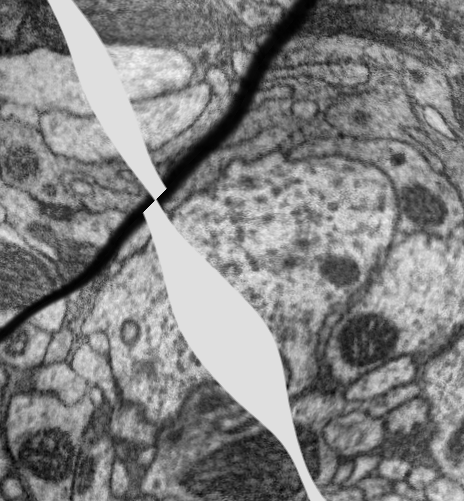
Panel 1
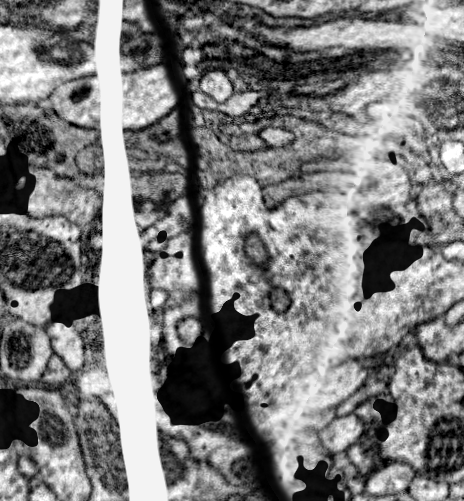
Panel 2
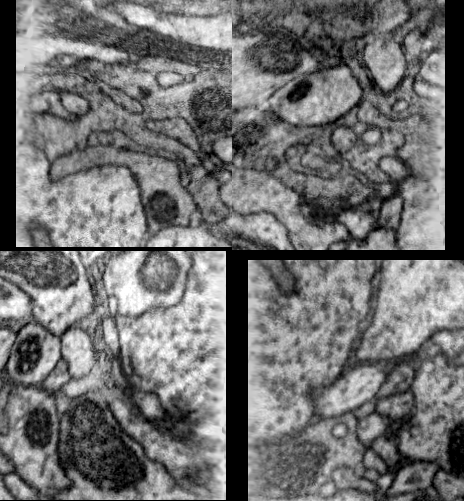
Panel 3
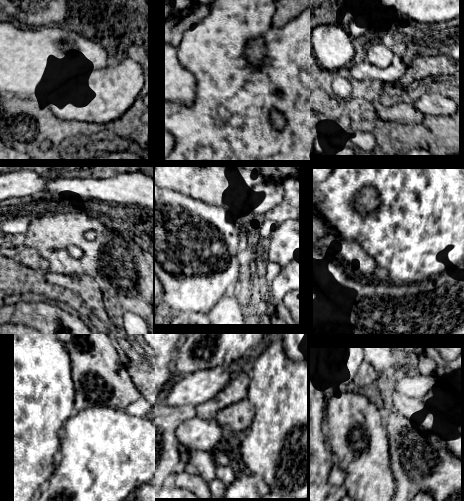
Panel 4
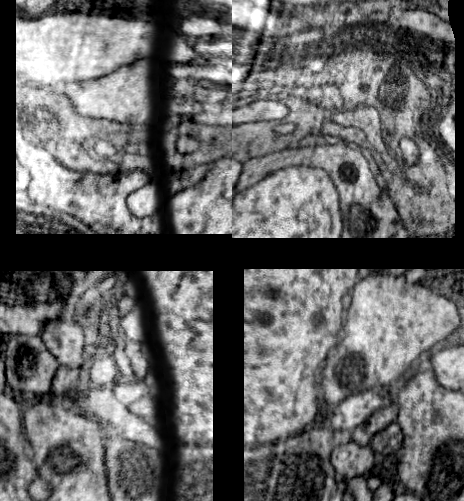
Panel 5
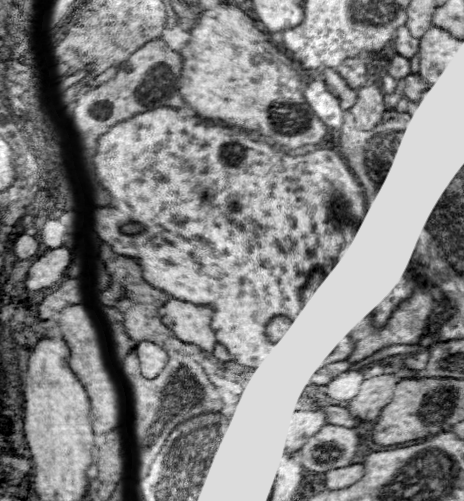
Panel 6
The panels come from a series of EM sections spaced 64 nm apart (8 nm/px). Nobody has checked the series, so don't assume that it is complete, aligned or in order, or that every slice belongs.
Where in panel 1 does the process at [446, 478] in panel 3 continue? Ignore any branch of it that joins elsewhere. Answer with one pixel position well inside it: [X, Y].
[451, 496]

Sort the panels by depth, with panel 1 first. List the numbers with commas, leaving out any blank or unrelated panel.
1, 6, 5, 4, 2, 3

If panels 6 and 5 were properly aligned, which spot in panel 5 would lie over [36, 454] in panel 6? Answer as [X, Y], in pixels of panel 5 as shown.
[36, 23]

